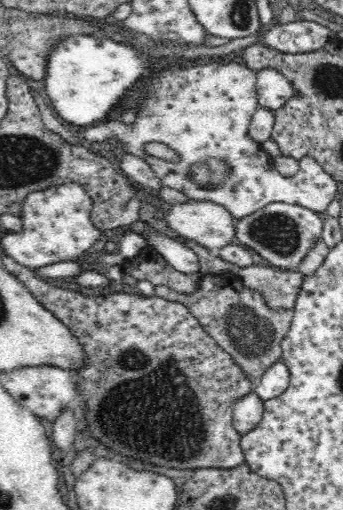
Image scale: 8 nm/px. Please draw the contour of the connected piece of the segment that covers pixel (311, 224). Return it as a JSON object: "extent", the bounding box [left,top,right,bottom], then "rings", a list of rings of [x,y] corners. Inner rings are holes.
{"extent":[234,202,323,271],"rings":[[[274,202],[251,215],[234,219],[235,237],[239,243],[256,251],[271,266],[295,271],[299,263],[321,239],[323,221],[319,215],[305,207]]]}

